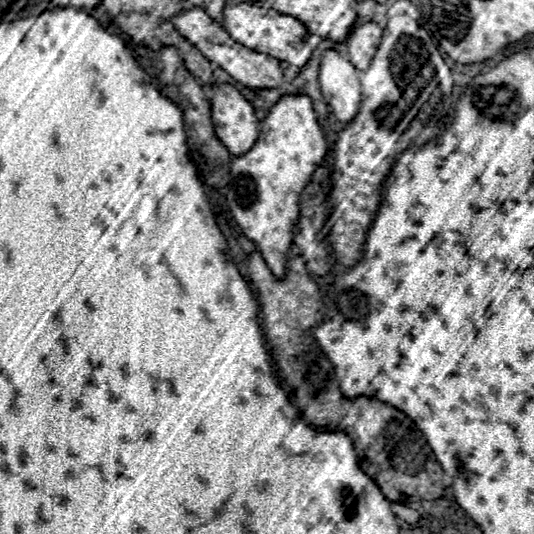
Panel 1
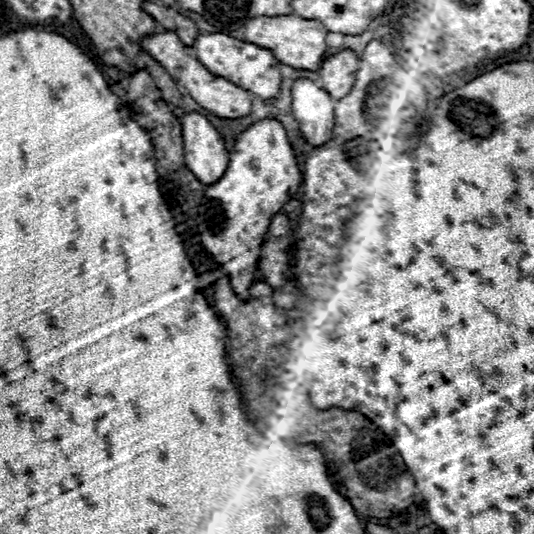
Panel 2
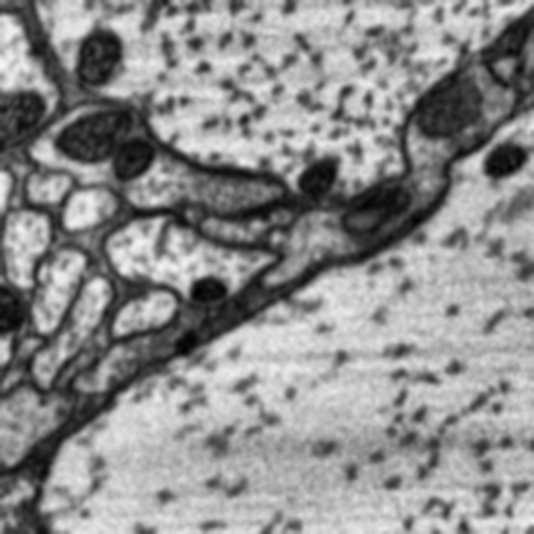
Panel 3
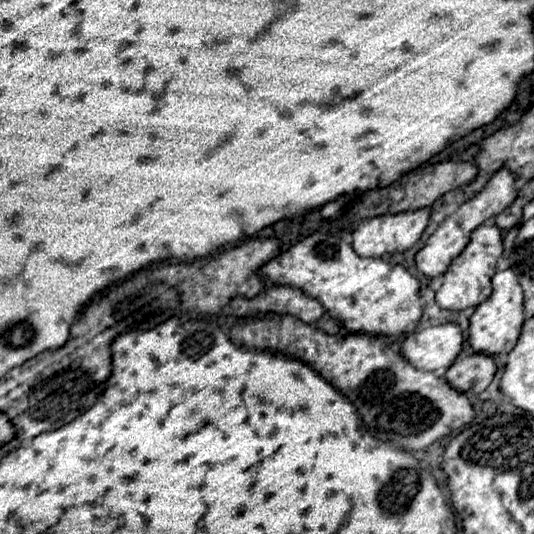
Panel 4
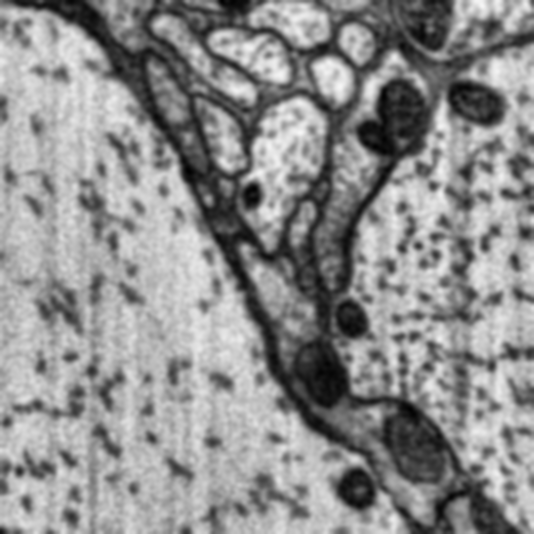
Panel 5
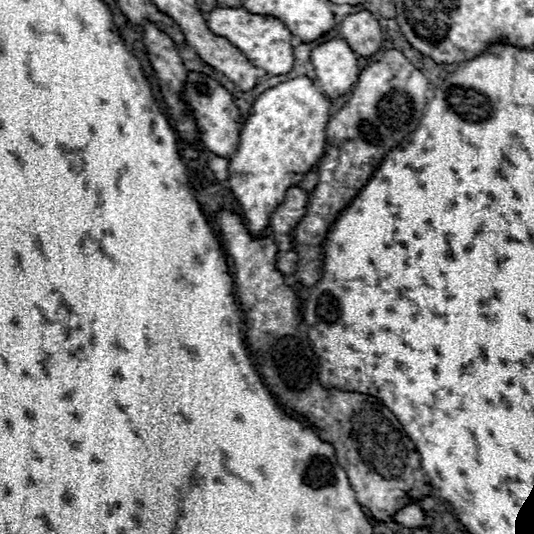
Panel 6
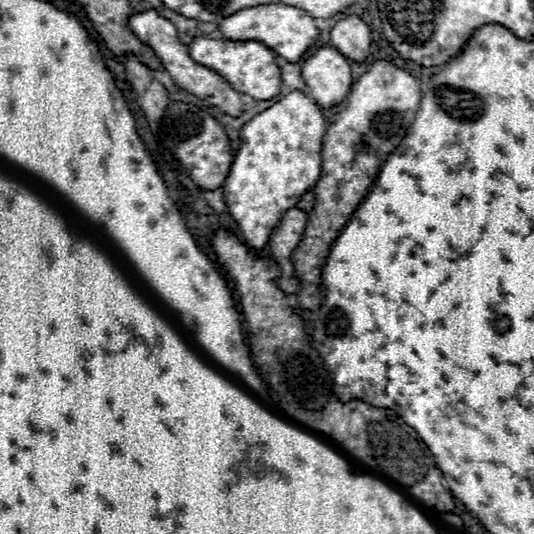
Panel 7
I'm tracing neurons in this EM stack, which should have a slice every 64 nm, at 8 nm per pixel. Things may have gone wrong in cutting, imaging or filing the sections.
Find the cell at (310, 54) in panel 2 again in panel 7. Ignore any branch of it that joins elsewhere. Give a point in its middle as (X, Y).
(291, 33)

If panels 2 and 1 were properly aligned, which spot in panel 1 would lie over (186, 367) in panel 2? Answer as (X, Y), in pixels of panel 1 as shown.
(220, 337)

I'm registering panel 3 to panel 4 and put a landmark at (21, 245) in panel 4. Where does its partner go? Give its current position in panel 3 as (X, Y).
(505, 252)

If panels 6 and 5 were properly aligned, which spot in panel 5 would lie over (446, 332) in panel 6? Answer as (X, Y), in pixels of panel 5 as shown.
(468, 328)

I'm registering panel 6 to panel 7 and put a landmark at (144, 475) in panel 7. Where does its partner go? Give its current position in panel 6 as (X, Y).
(96, 464)

